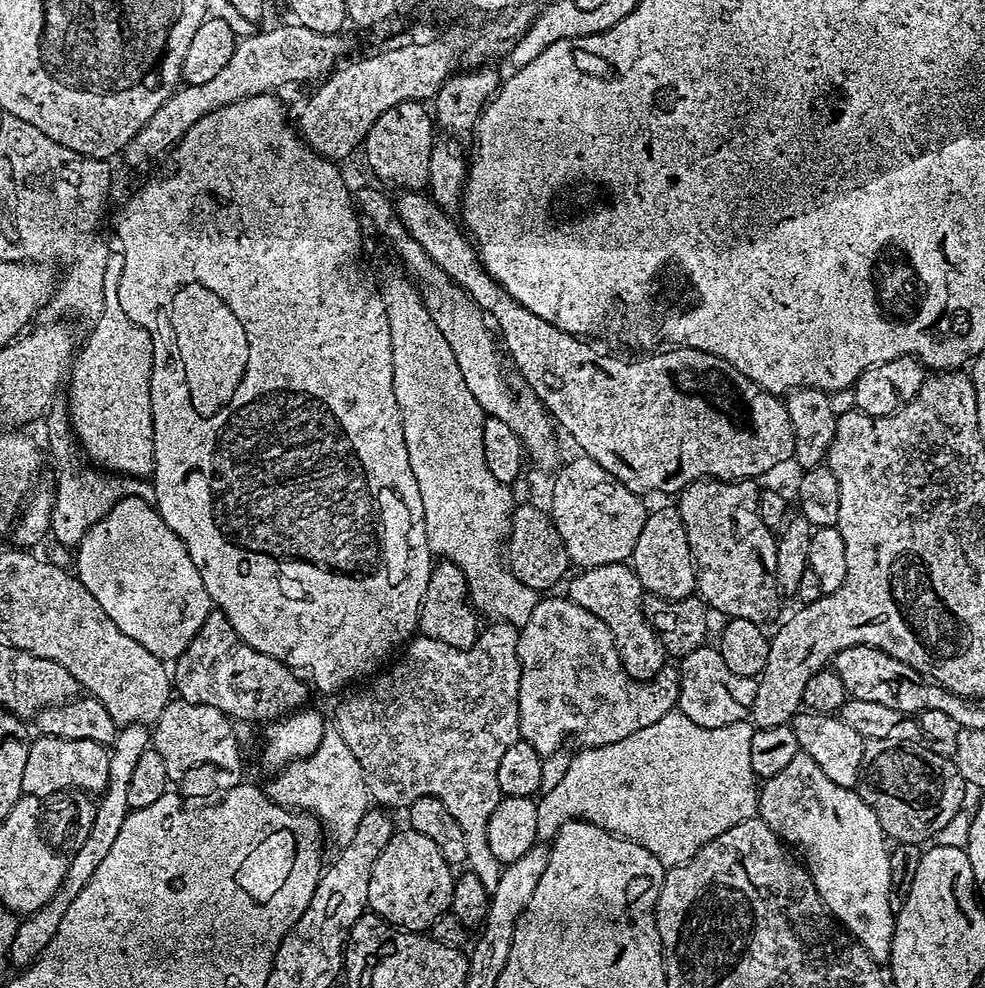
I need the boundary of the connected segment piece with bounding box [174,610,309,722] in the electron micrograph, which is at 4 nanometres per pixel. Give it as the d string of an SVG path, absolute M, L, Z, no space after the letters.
M214 610L202 622L202 630L174 662L174 692L186 702L214 706L233 721L271 722L307 705L309 685L303 675L270 654L262 654L241 642L234 626L220 610Z

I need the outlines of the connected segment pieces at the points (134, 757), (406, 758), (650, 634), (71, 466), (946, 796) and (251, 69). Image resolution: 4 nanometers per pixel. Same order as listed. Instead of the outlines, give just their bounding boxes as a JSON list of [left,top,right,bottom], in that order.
[[8,724,149,969],[334,622,521,889],[567,563,666,682],[46,402,146,550],[860,738,966,845],[122,22,352,164]]

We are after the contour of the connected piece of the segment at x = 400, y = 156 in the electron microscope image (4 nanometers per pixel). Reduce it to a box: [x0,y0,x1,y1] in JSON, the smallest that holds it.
[362,100,437,190]

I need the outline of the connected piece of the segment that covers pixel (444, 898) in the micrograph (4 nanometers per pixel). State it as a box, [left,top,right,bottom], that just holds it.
[368,831,454,932]

